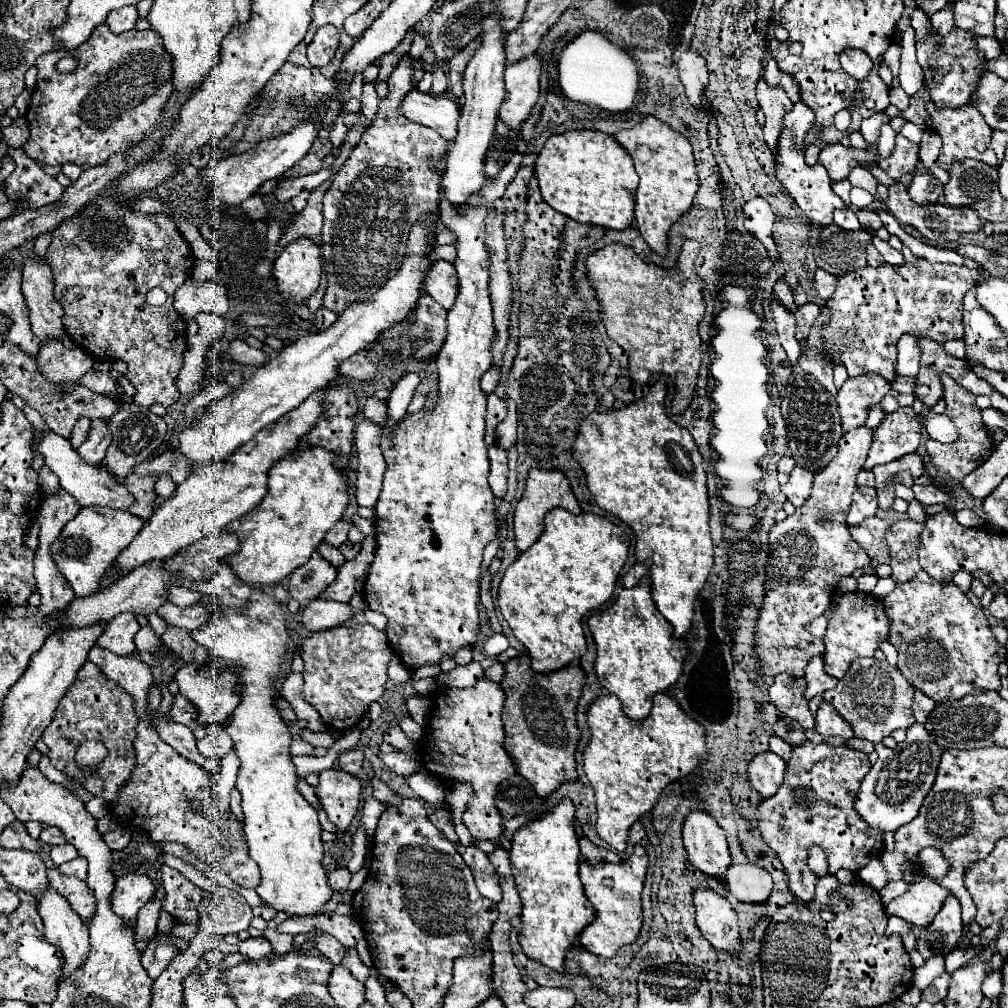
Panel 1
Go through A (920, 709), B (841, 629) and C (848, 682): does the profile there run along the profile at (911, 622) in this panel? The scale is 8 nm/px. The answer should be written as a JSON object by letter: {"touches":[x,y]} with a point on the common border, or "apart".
{"A":{"touches":[926,695]},"B":{"touches":[888,617]},"C":{"touches":[905,678]}}

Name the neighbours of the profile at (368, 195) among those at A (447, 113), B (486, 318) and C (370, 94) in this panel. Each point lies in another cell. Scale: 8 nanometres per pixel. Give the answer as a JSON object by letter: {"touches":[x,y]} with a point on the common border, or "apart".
{"A":{"touches":[419,122]},"B":{"touches":[438,201]},"C":{"touches":[376,114]}}

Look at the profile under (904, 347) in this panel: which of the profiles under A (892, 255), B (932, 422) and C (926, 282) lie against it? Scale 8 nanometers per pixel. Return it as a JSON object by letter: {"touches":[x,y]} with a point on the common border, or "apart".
{"A":"apart","B":"apart","C":{"touches":[897,350]}}

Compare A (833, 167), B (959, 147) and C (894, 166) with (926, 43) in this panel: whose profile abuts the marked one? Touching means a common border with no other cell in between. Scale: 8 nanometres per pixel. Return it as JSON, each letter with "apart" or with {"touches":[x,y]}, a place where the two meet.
{"A":"apart","B":{"touches":[947,107]},"C":"apart"}

